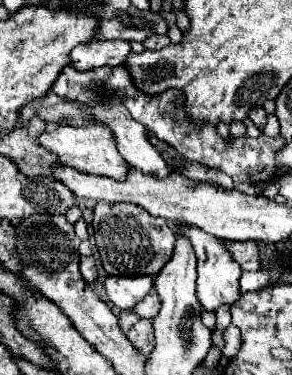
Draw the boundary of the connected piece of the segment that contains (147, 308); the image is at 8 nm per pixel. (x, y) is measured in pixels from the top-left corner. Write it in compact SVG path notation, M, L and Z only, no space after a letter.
M153 286L153 290L141 300L137 302L137 306L133 308L141 318L153 318L157 312L159 312L159 306L161 306L161 300L157 296L157 288Z

